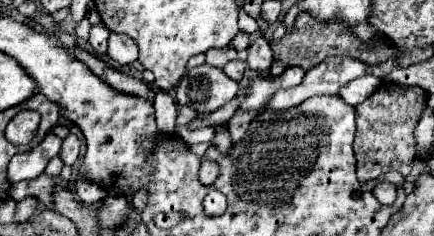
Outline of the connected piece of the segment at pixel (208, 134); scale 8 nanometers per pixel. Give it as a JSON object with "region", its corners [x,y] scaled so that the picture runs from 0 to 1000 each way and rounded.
{"region":[[[410,530],[410,555],[419,555],[419,581],[429,581],[433,606],[493,606],[493,572],[502,555],[502,538],[484,530],[484,538],[465,538],[465,547],[429,547],[429,530]]]}

